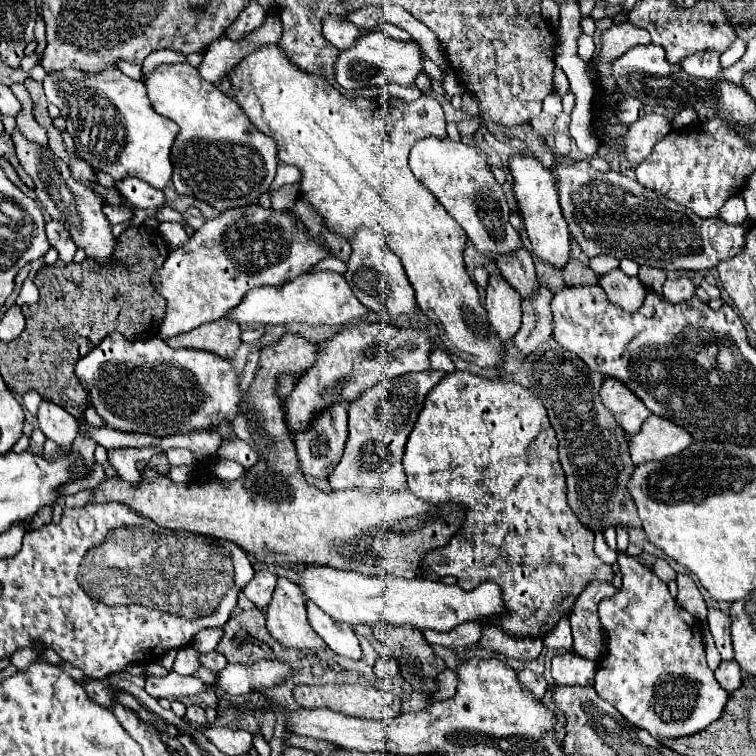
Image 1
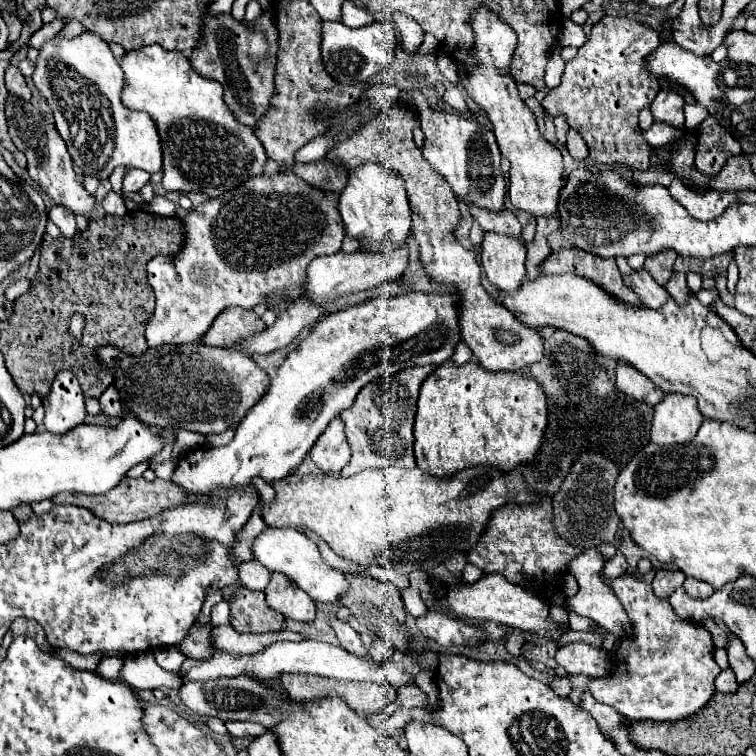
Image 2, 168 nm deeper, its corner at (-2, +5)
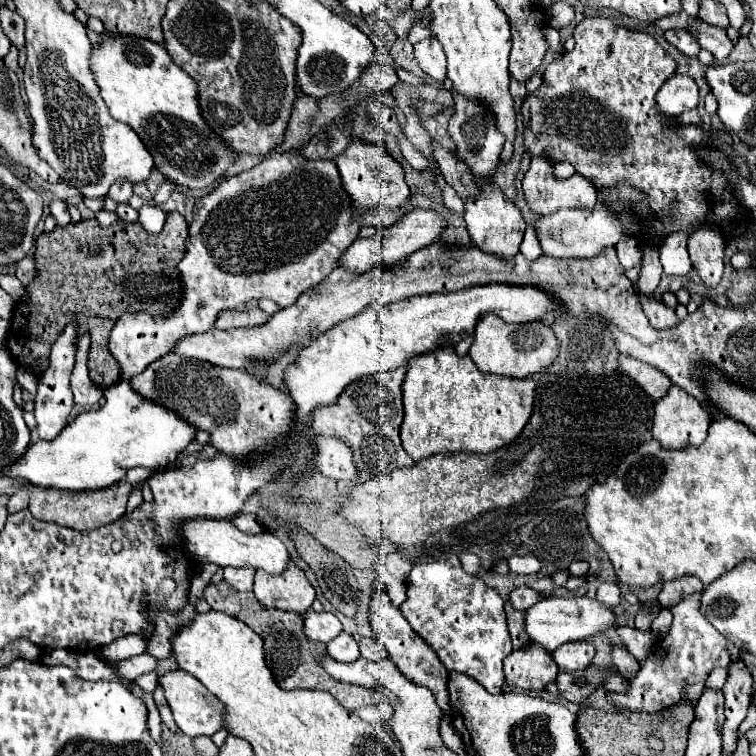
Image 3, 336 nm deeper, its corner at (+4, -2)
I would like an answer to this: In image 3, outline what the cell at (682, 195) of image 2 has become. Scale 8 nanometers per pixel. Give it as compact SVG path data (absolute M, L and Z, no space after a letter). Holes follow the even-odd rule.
M688 227L686 231L678 231L678 233L668 235L664 239L664 243L660 245L660 263L662 263L666 275L684 277L692 269L688 249L686 249L686 243L692 233L694 233L694 229Z

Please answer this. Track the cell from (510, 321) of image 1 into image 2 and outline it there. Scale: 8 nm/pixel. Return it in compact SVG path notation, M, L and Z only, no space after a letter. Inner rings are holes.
M484 232L482 266L496 288L506 292L520 288L526 276L524 260L526 244L522 238L500 232Z

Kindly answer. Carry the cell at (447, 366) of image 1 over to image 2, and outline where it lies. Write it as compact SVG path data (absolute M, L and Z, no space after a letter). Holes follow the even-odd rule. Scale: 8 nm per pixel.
M460 340L460 344L456 344L454 354L452 354L454 364L466 364L470 358L472 358L472 350L468 350L468 346Z

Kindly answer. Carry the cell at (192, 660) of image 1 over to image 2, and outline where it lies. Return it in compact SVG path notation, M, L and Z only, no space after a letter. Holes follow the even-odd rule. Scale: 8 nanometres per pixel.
M172 646L172 648L154 650L154 660L160 668L164 668L168 672L178 672L182 662L186 660L186 656L180 650L176 650L176 646Z

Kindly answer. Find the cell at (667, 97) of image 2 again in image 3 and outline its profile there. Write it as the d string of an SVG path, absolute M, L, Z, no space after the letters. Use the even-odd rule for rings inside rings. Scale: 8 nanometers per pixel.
M674 75L656 93L656 105L660 113L678 117L698 105L698 87L688 75Z

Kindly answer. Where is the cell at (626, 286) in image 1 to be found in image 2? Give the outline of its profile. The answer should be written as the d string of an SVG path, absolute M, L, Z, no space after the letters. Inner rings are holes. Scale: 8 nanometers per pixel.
M646 270L624 276L624 282L628 284L628 288L638 292L638 296L646 308L660 308L670 298L666 288L662 288Z

